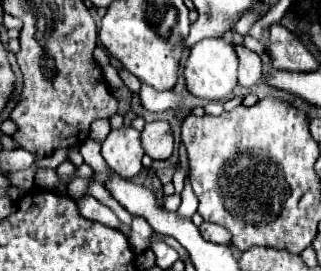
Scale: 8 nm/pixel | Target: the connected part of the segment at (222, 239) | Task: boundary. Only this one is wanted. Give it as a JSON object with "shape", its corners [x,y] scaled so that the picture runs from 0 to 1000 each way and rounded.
{"shape":[[[629,823],[623,830],[623,852],[629,852],[629,875],[654,897],[679,897],[679,904],[723,904],[723,867],[717,852],[704,852],[698,838],[685,830],[667,830],[667,823]]]}

